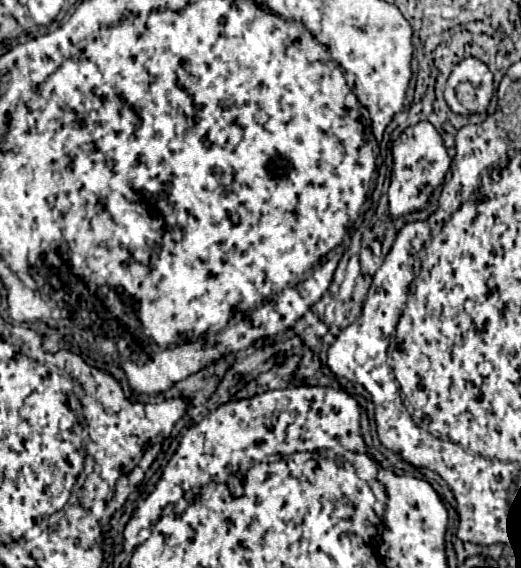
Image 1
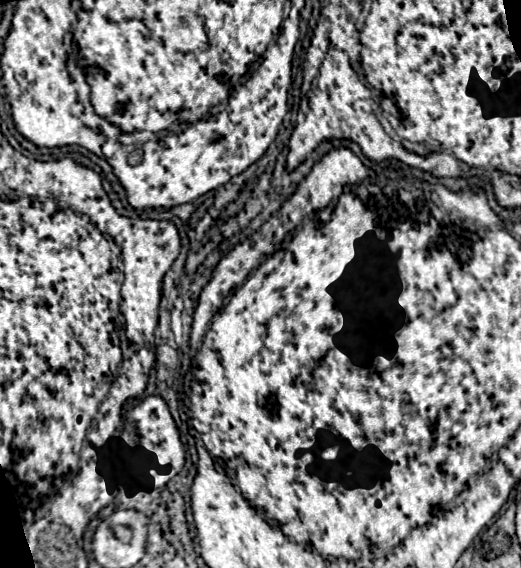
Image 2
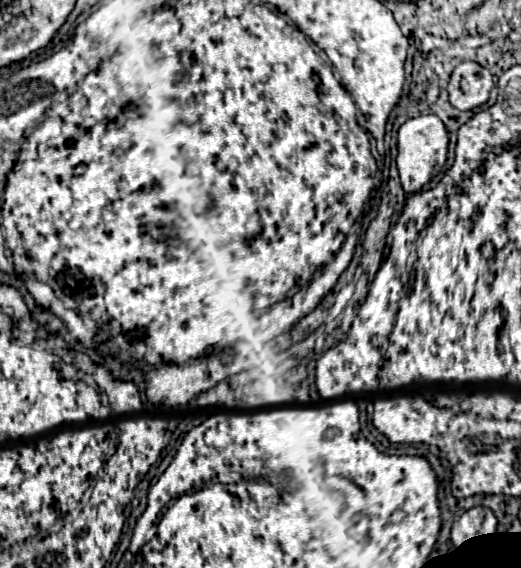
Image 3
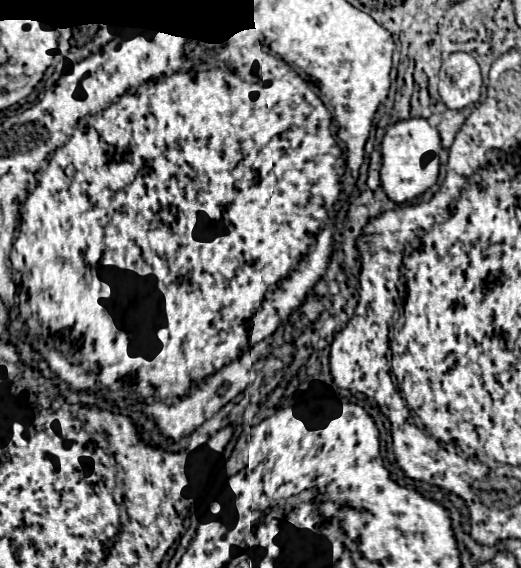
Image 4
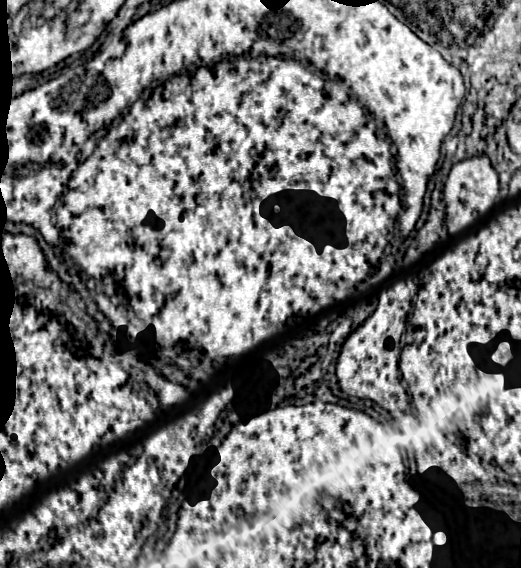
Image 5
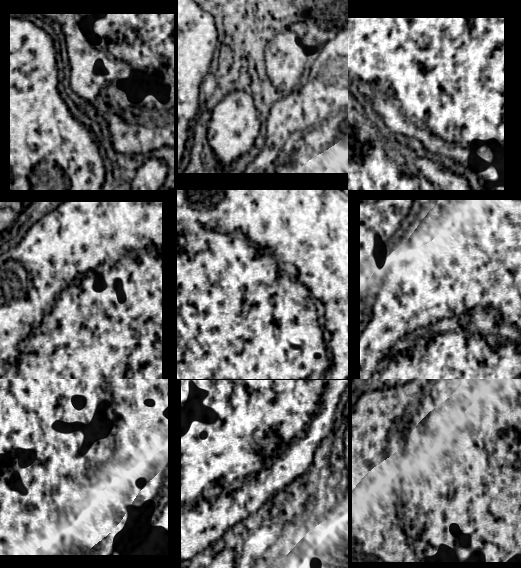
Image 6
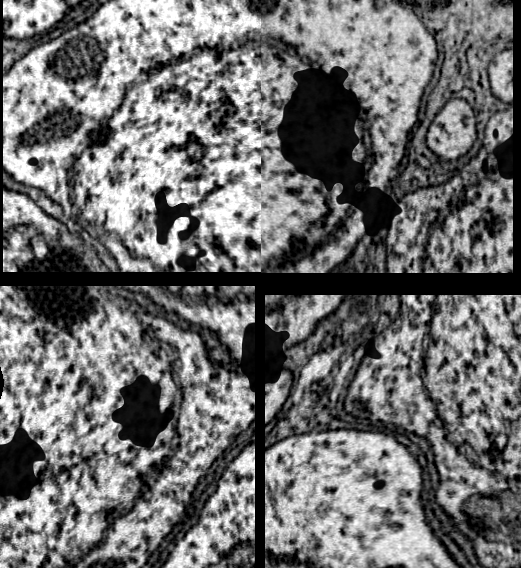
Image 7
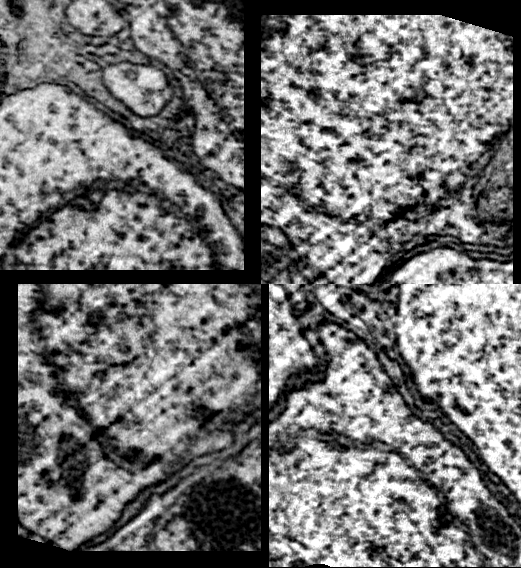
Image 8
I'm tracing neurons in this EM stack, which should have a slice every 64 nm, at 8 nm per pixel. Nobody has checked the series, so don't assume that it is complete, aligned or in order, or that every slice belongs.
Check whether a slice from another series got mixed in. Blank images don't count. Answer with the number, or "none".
none

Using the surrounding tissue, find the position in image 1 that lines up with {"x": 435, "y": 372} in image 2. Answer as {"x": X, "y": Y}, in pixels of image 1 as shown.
{"x": 119, "y": 152}

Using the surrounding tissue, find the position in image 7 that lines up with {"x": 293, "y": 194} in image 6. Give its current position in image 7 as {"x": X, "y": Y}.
{"x": 347, "y": 4}

